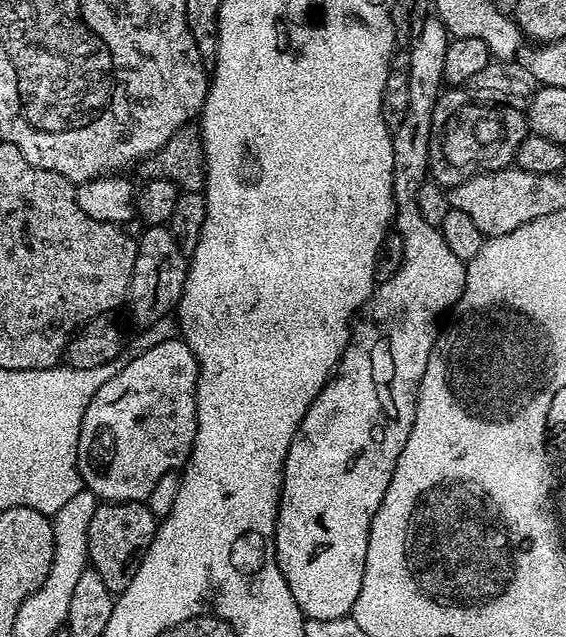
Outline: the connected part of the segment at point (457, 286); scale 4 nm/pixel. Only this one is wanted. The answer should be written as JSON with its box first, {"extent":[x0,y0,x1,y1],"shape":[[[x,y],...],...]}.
{"extent":[275,16,467,620],"shape":[[[432,16],[421,24],[421,36],[413,40],[409,47],[409,112],[405,112],[405,120],[393,131],[391,143],[393,144],[393,196],[395,197],[395,220],[394,229],[399,229],[398,241],[403,243],[403,262],[397,268],[394,276],[386,282],[376,285],[374,294],[369,299],[369,305],[365,312],[360,313],[354,319],[351,328],[351,338],[347,341],[345,352],[339,358],[339,365],[335,367],[334,374],[328,378],[327,383],[321,388],[317,400],[309,404],[309,412],[301,420],[293,440],[289,444],[289,452],[285,456],[283,465],[283,491],[279,493],[279,515],[275,525],[275,559],[281,568],[281,576],[285,576],[285,584],[289,584],[289,592],[293,592],[293,600],[301,608],[304,619],[307,620],[337,620],[348,617],[357,600],[357,592],[361,592],[361,580],[365,576],[365,552],[369,544],[369,528],[373,524],[373,516],[377,508],[381,508],[381,500],[385,500],[385,488],[389,488],[389,480],[393,480],[393,472],[397,468],[397,460],[401,456],[401,448],[405,448],[405,440],[409,440],[409,432],[413,428],[415,419],[415,397],[419,394],[421,376],[425,376],[425,364],[429,364],[429,352],[433,352],[435,338],[441,329],[441,319],[455,307],[461,292],[465,288],[465,276],[467,268],[465,263],[453,256],[449,244],[445,244],[445,236],[438,226],[429,225],[423,220],[421,211],[417,206],[417,192],[428,177],[429,167],[427,164],[427,152],[425,140],[431,134],[431,121],[433,120],[433,108],[437,104],[440,94],[445,89],[443,73],[445,72],[445,52],[449,33],[447,26],[438,16]]]}

